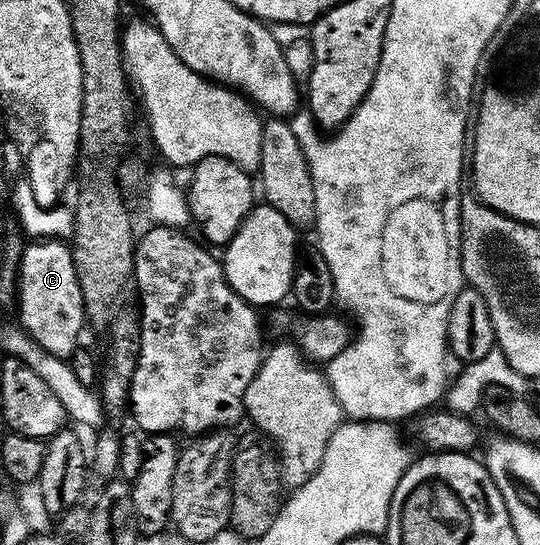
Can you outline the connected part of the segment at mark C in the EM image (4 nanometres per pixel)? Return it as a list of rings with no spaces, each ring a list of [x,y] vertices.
[[[37,238],[26,243],[21,252],[20,273],[17,278],[17,301],[16,309],[21,310],[20,327],[25,333],[47,354],[55,354],[60,360],[68,360],[79,347],[77,335],[81,332],[81,327],[86,327],[87,317],[85,315],[85,303],[83,294],[79,286],[79,278],[75,270],[72,247],[61,238]]]

